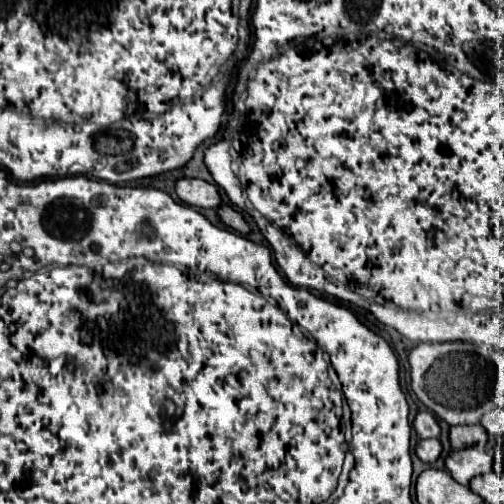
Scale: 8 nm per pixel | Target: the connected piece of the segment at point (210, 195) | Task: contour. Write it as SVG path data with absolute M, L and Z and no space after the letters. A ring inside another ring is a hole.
M179 179L175 191L183 203L193 207L219 209L219 205L223 203L217 185L207 183L203 179Z

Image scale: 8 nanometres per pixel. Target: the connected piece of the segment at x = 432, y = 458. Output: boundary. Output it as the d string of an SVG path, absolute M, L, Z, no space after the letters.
M423 439L423 441L419 441L417 443L417 447L415 447L415 453L417 453L417 457L421 459L421 461L425 461L425 463L435 463L437 459L439 459L439 455L441 455L441 441L439 439Z

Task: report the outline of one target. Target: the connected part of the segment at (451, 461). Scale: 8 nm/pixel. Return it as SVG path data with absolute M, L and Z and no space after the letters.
M467 447L461 451L451 451L447 457L447 471L461 485L469 485L471 477L479 475L479 449Z

